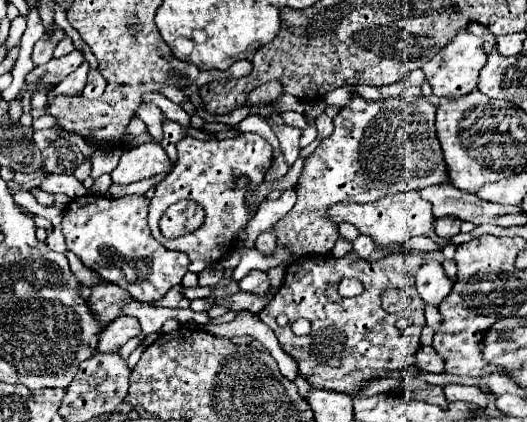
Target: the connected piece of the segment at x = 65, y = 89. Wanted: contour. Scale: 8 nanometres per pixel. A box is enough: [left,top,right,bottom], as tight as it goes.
[46,59,89,107]

